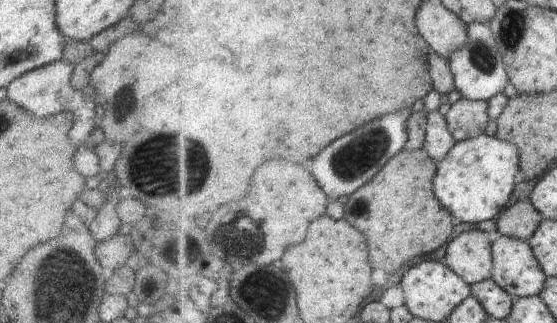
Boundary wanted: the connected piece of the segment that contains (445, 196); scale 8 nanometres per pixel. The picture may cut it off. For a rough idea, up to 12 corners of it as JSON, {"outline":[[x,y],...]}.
{"outline":[[483,134],[439,163],[439,199],[467,223],[497,219],[519,147]]}

